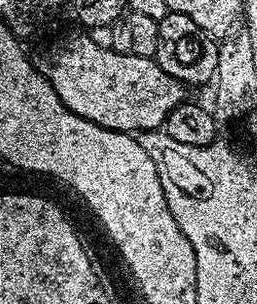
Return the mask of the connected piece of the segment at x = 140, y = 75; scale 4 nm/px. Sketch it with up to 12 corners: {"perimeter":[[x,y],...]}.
{"perimeter":[[87,33],[35,66],[71,113],[156,131],[187,99],[156,59]]}

